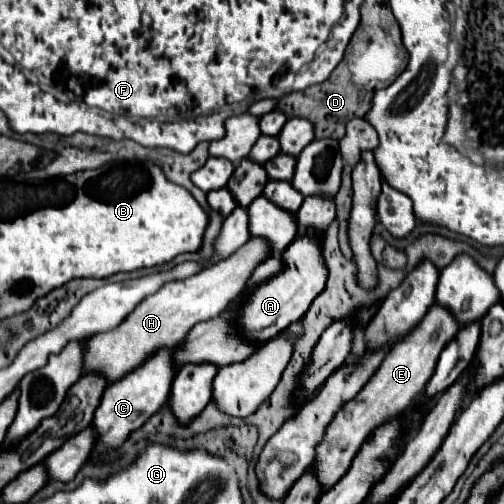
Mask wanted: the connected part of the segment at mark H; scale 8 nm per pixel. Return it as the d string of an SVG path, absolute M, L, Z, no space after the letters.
M251 237L249 243L239 247L231 257L209 265L203 269L203 273L195 273L195 277L187 277L183 281L169 281L163 285L163 289L159 289L159 293L143 299L123 319L123 323L117 325L117 329L97 333L83 343L83 375L97 369L105 373L107 383L115 383L135 367L141 367L153 353L179 345L193 325L217 317L231 301L243 295L255 267L267 261L271 255L273 253L267 239Z

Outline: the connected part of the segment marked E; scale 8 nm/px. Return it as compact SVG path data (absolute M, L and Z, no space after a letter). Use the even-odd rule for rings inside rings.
M433 303L423 321L419 321L419 325L415 325L415 329L403 335L403 341L399 341L391 349L377 373L367 381L367 385L337 411L331 425L327 425L321 443L315 447L313 473L321 485L321 493L331 489L339 481L339 477L347 473L355 453L359 453L363 441L371 435L375 427L383 425L383 421L391 417L397 417L411 403L415 403L415 399L423 393L427 381L435 371L439 353L455 337L457 331L459 323L455 321L455 315L449 309Z

